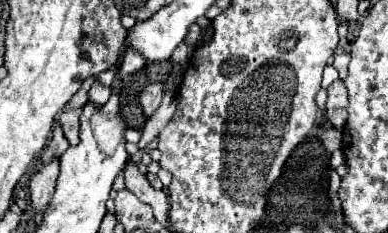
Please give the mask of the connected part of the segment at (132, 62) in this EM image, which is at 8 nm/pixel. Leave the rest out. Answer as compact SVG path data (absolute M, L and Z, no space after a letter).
M127 51L127 53L123 55L123 63L121 63L121 67L119 67L117 77L119 77L119 79L131 77L133 73L141 71L143 65L145 65L145 59L141 59L141 55L137 55L137 51Z

